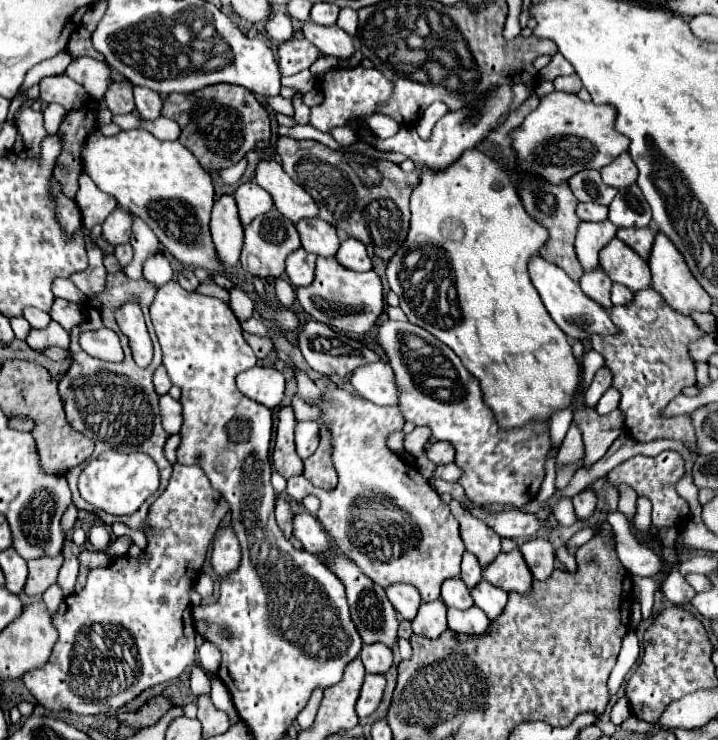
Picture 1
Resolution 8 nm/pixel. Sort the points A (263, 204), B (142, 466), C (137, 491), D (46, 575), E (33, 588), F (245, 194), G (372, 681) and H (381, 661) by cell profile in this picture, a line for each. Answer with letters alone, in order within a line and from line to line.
A F
B C
D E
G
H

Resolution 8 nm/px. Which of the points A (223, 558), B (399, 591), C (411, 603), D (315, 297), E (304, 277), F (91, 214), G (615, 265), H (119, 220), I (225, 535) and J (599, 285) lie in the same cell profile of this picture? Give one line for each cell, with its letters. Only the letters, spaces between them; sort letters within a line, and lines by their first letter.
A I
B C
D
E
F
G
H
J

